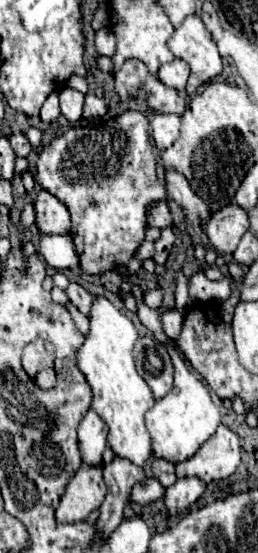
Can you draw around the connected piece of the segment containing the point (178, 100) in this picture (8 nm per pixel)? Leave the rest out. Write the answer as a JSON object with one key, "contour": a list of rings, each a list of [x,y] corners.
{"contour":[[[128,59],[114,75],[114,79],[116,93],[122,99],[138,97],[148,101],[148,107],[154,111],[168,111],[176,115],[182,115],[186,109],[186,101],[180,97],[180,93],[164,87],[158,77],[152,77],[144,63],[140,63],[138,59]]]}

